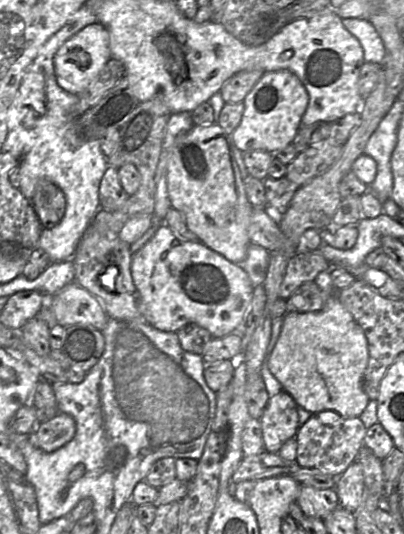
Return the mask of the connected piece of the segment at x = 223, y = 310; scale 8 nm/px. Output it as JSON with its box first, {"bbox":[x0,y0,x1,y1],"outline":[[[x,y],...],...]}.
{"bbox":[131,223,256,338],"outline":[[[164,223],[157,229],[151,239],[140,250],[132,255],[131,271],[133,282],[137,290],[137,296],[139,298],[140,315],[154,328],[165,332],[177,332],[187,325],[198,325],[207,329],[212,334],[213,338],[226,336],[233,333],[239,327],[243,319],[247,320],[247,311],[253,298],[256,296],[256,288],[252,285],[248,274],[239,264],[230,262],[221,254],[210,249],[199,240],[190,241],[184,239]]]}

